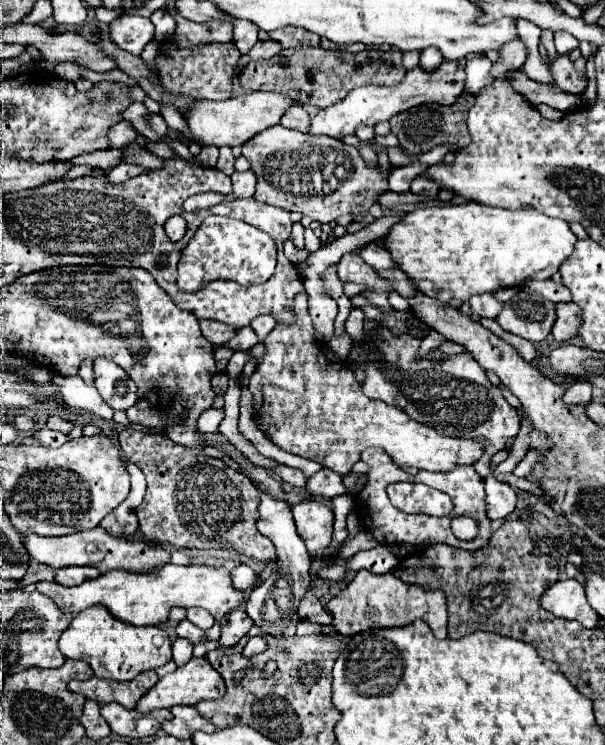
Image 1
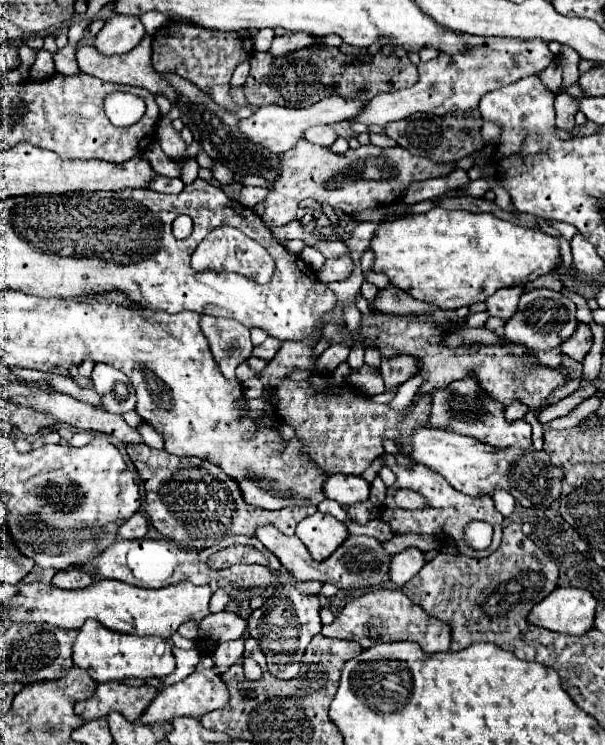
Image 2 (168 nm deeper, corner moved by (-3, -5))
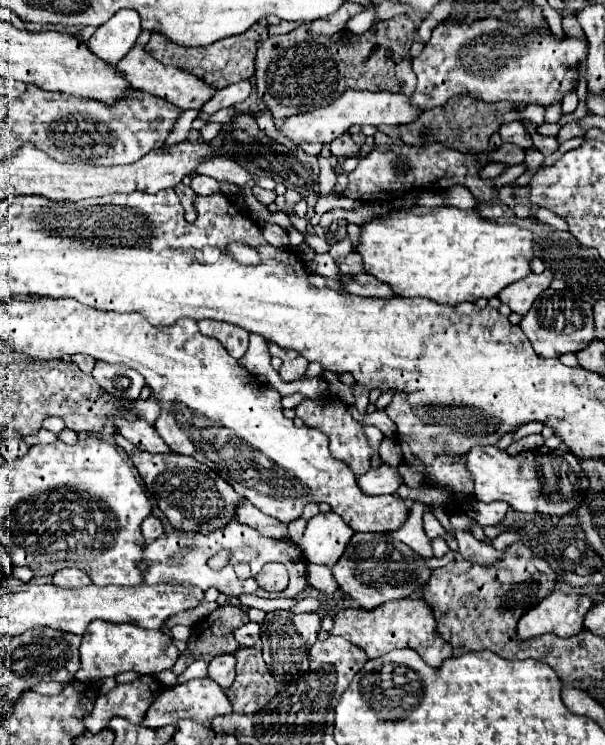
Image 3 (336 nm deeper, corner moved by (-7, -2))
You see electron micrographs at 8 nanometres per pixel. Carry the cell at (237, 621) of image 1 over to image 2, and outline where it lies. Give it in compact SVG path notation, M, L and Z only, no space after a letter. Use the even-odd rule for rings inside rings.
M244 637L240 641L228 641L228 643L218 643L218 647L212 651L212 661L214 669L218 675L226 673L240 657L244 651Z

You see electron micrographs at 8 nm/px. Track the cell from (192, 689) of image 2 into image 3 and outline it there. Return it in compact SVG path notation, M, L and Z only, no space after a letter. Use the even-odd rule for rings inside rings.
M206 676L206 678L196 678L196 680L190 680L190 682L184 682L184 684L178 684L174 688L164 690L156 698L156 702L148 708L142 724L146 728L162 728L162 726L168 726L168 724L176 724L182 718L192 718L192 720L196 720L204 726L210 726L214 716L228 714L230 710L232 710L232 704L230 704L226 692L220 690L220 686L216 686L216 682L212 682Z

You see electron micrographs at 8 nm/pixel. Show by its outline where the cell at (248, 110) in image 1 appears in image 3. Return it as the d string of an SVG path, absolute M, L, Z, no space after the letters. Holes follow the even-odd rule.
M346 90L330 106L324 106L324 108L318 108L318 110L312 110L312 112L304 112L304 114L296 114L292 118L286 118L284 124L278 128L278 132L282 132L286 138L290 138L296 146L300 146L304 142L328 144L334 138L338 138L340 134L344 134L354 124L360 124L360 126L364 126L364 124L372 124L372 126L380 126L380 124L408 124L418 114L420 114L420 110L414 108L408 102L408 96L390 94L390 92Z

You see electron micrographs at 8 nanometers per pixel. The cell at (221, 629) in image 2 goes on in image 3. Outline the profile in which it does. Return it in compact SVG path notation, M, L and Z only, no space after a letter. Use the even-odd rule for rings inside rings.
M246 622L234 628L232 634L240 646L254 646L260 640L260 626L256 622Z

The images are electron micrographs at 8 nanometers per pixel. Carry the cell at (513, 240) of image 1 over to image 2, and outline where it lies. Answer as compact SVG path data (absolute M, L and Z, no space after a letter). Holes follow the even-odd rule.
M434 207L422 215L402 215L380 223L368 249L374 253L372 271L384 273L398 289L444 311L456 311L462 305L486 301L498 289L534 281L548 275L560 263L560 243L556 237L544 231L512 225L510 221L502 221L492 213L448 211L442 207Z

